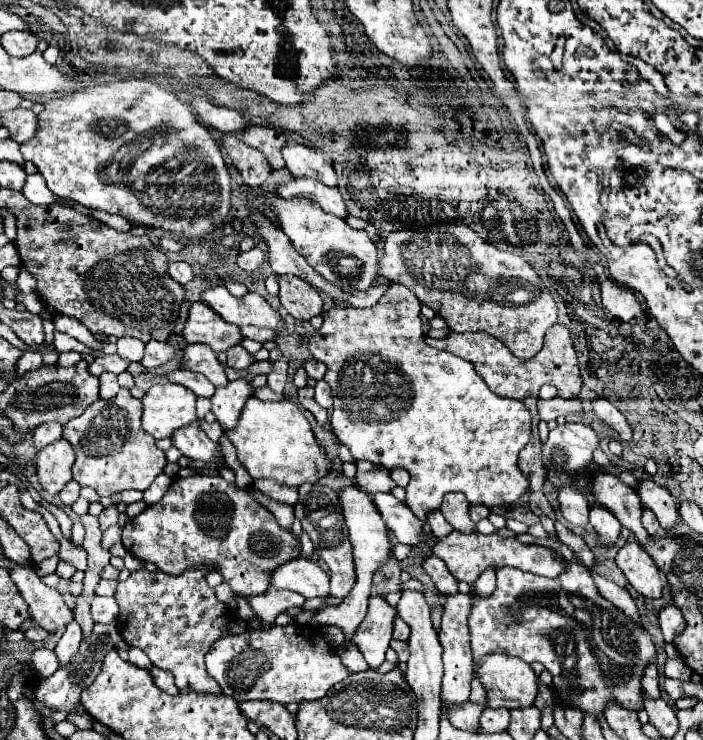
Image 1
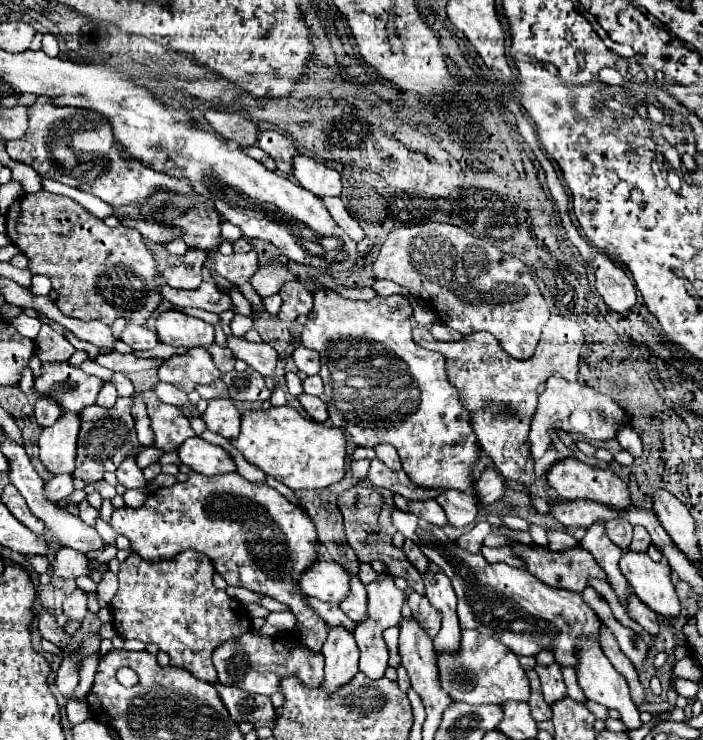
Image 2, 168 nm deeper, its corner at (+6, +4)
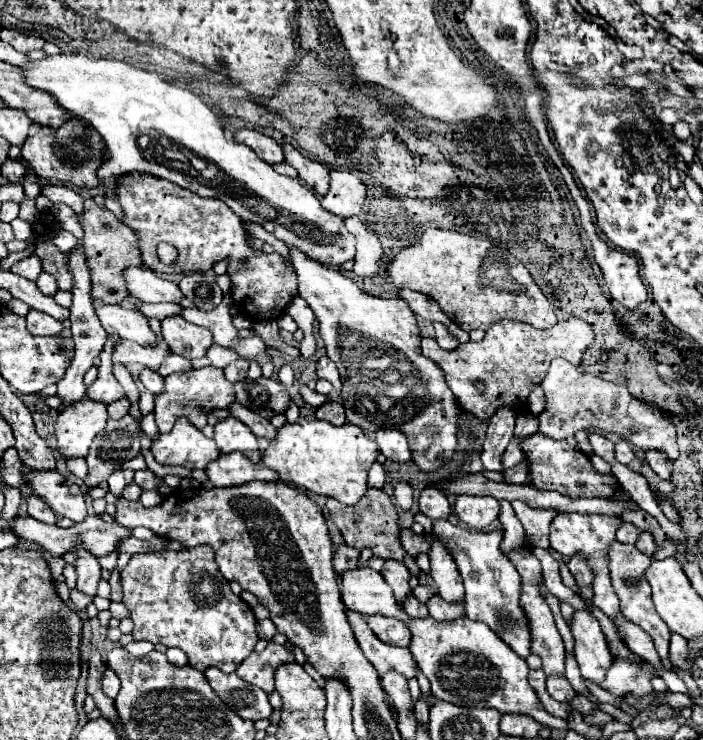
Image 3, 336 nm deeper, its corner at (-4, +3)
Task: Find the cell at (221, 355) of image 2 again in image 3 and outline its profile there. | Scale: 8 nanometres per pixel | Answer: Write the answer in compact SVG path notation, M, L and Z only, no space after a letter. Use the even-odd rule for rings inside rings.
M240 358L240 360L236 360L236 362L230 362L226 368L224 368L224 376L226 376L226 380L230 380L230 382L242 382L244 378L246 378L246 374L248 374L248 360L244 360L244 358Z

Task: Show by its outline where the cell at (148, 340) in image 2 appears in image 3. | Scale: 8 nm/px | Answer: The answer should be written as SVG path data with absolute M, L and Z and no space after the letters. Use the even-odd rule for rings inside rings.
M94 300L92 306L108 334L118 334L120 338L134 340L138 344L150 344L156 340L154 332L148 326L148 320L142 312L132 310L132 308L112 306L102 300Z

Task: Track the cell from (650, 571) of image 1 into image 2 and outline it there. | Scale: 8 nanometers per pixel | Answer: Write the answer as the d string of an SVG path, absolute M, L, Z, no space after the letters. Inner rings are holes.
M626 551L620 559L620 571L628 579L632 591L656 613L676 617L680 603L670 581L670 565L654 563L646 553Z

